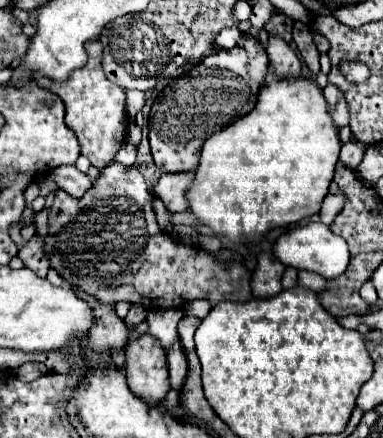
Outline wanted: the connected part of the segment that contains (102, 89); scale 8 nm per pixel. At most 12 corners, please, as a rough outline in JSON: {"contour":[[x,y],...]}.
{"contour":[[103,46],[65,82],[35,74],[63,98],[65,124],[95,168],[125,142],[125,90],[101,68]]}

